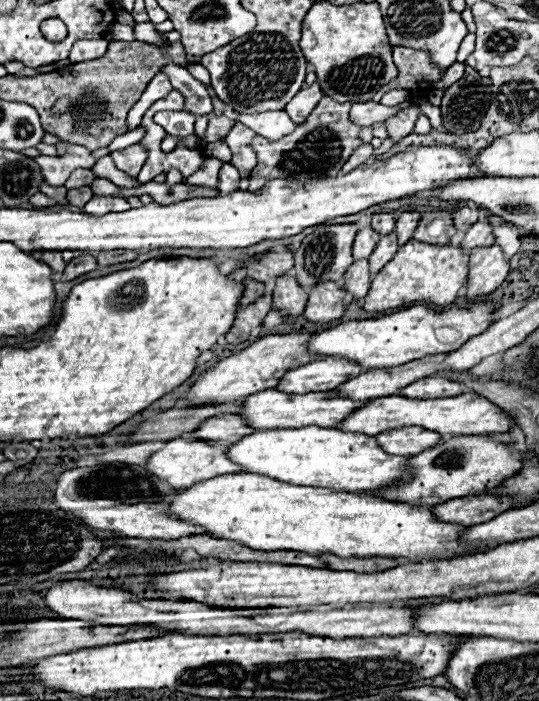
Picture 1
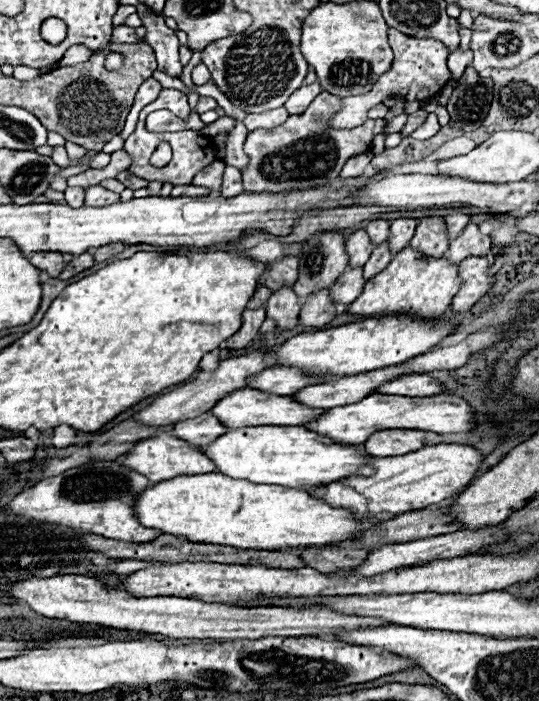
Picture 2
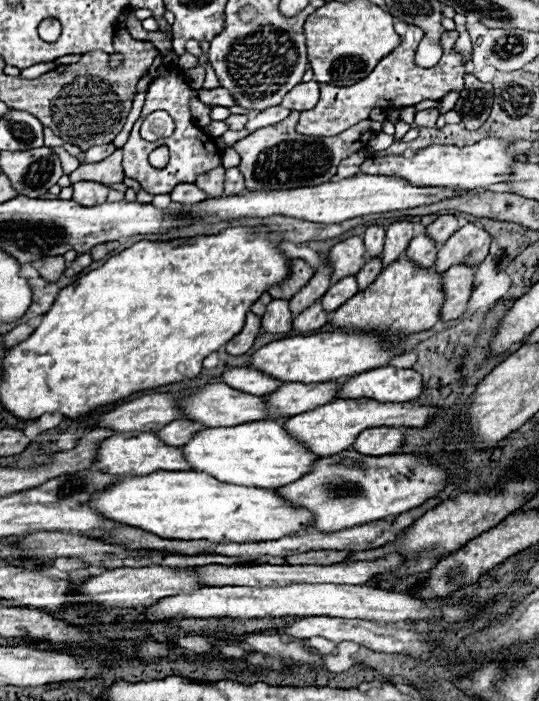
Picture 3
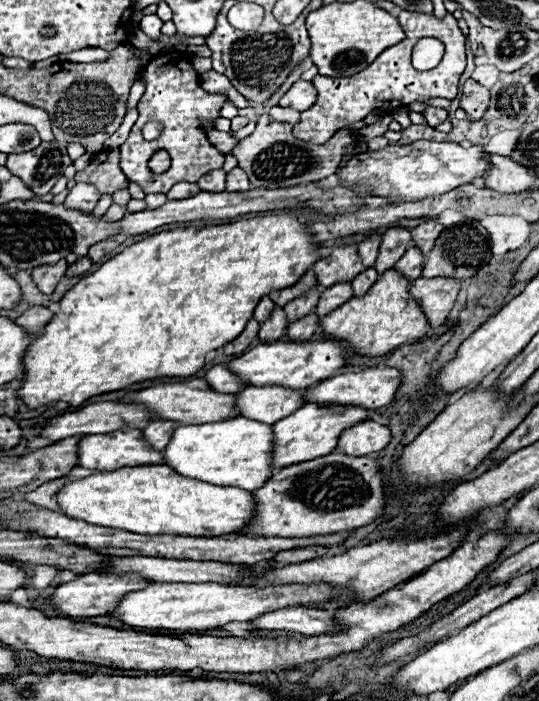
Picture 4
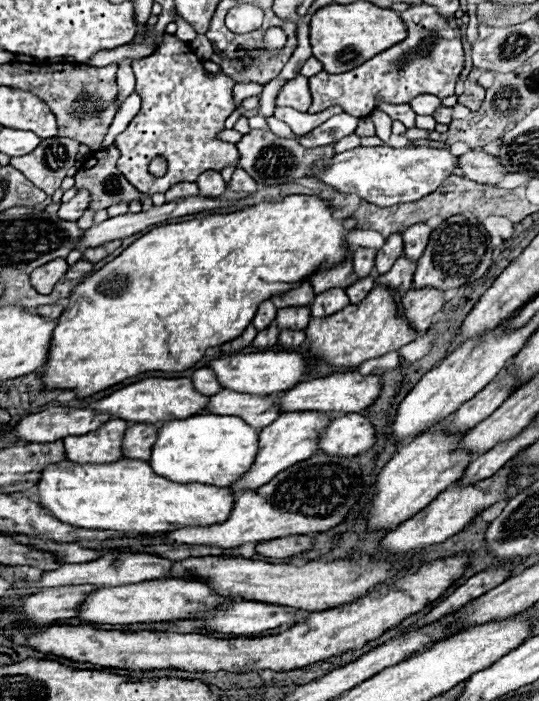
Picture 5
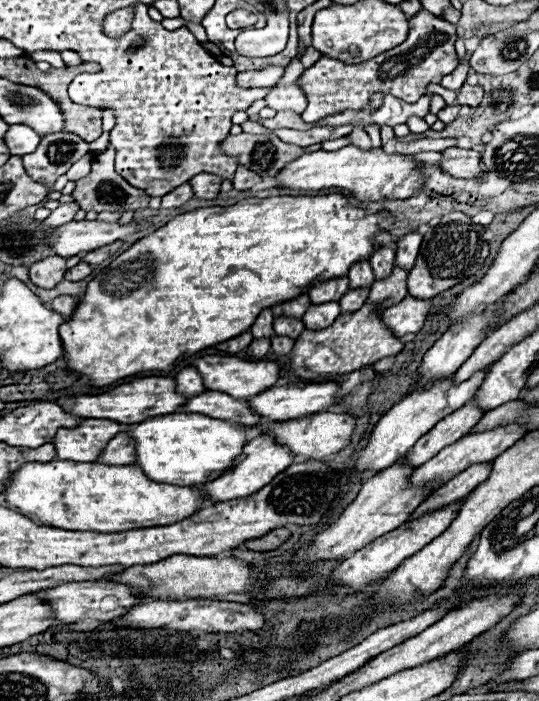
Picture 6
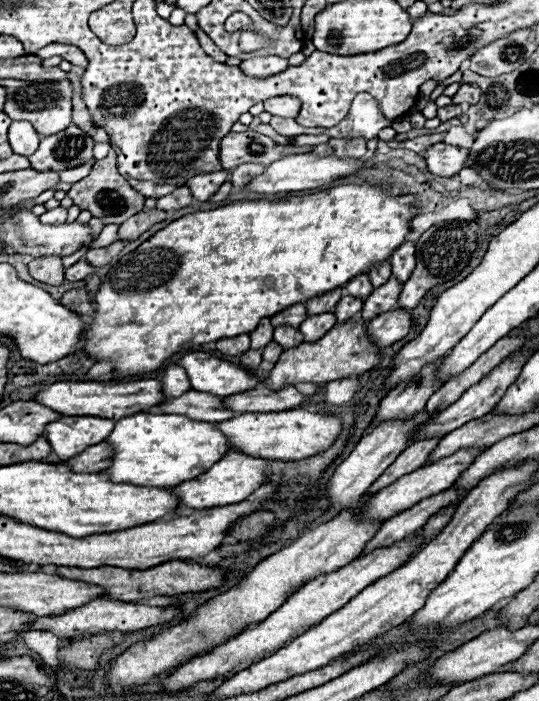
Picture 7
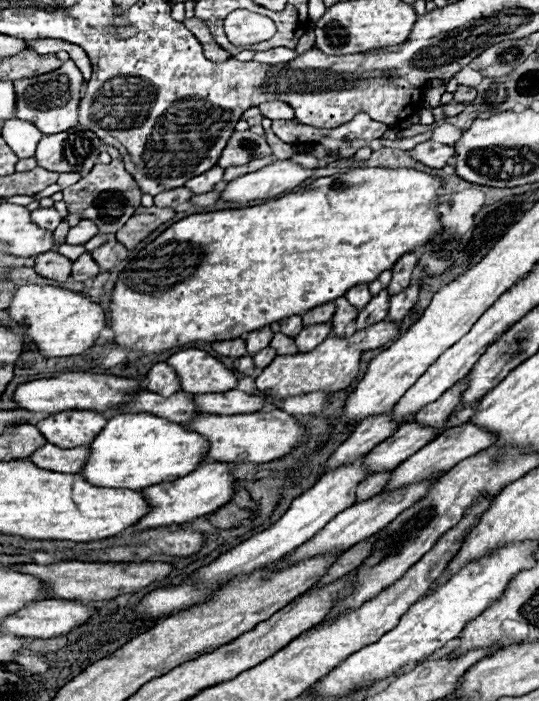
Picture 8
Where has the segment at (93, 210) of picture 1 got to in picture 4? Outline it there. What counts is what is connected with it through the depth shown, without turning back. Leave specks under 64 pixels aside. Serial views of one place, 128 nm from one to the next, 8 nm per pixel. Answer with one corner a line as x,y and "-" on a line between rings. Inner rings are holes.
78,182
64,204
68,204
68,208
80,208
80,212
92,212
94,206
98,204
100,200
100,192
96,190
94,184
86,184
86,182

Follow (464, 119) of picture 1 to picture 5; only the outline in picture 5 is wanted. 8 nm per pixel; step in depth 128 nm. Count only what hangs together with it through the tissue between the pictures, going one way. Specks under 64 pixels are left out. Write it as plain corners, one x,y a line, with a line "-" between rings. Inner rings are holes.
466,80
464,82
464,94
458,96
458,102
464,104
464,106
468,106
472,112
476,112
476,110
480,110
482,100
484,100
484,88
478,86
476,82

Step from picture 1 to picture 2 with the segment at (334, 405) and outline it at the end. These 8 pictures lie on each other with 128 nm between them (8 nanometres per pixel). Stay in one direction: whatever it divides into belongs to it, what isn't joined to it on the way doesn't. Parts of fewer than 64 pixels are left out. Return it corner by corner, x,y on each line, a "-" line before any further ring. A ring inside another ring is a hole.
244,388
238,392
232,392
228,398
222,398
216,408
210,412
216,412
224,424
230,428
244,428
244,426
304,426
308,420
316,420
326,410
322,408
310,408
294,400
294,396
276,396
270,392
260,392
254,388

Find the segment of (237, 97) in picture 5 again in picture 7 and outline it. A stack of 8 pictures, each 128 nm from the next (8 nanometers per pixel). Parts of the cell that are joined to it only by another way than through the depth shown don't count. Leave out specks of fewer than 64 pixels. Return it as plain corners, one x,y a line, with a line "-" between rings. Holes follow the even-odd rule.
256,56
256,58
250,58
246,62
240,64
240,70
250,76
250,78
270,78
270,76
276,76
280,72
284,72
288,68
288,60
284,58
270,58
270,56

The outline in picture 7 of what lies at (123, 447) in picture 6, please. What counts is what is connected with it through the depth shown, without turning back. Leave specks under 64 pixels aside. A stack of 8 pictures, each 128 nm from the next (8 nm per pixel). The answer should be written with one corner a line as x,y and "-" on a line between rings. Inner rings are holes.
108,442
94,444
94,446
86,448
84,452
80,452
78,456
70,458
68,462
62,462
56,458
56,454
50,454
48,462
66,464
66,466
74,468
74,472
100,472
112,464
112,446

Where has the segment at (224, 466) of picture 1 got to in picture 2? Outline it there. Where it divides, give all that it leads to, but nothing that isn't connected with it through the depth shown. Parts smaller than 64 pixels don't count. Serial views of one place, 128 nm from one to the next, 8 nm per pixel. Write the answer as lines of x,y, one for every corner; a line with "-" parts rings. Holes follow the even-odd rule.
154,436
140,440
140,444
136,444
128,452
122,464
128,464
128,468
136,468
136,472
144,472
144,476
148,476
148,480
152,480
154,484
162,480
172,480
176,476
194,476
218,470
216,464
208,460
208,456
204,456
204,452
198,446
192,446
176,436

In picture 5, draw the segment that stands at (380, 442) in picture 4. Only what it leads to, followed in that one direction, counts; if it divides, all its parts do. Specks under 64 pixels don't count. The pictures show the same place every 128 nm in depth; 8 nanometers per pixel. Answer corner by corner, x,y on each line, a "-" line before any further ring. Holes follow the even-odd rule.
346,414
334,418
320,436
320,452
334,456
358,456
376,444
376,430
372,422
360,414

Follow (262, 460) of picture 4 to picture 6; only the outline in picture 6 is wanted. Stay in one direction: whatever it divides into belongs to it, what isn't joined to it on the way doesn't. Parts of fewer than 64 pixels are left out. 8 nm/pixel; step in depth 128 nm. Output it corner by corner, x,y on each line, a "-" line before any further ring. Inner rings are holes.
176,412
176,414
166,414
166,416
156,416
150,420
144,420
140,424
130,424
124,428
132,428
132,436
136,436
136,462
150,480
156,482
166,482
166,484
174,484
174,486
198,486
204,482
212,482
218,476
222,476
224,472
228,472
236,460
236,456
240,456
240,452
246,446
246,426
244,424
236,424
236,422
228,422
228,420
218,420
218,418
210,418
210,416
202,416
202,414
184,414
184,412

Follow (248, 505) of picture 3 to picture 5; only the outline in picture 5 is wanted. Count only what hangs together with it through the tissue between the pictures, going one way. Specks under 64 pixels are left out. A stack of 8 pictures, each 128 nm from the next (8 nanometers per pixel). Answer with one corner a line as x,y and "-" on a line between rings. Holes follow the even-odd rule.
118,460
114,464
60,464
42,472
38,502
58,520
92,530
118,530
128,534
160,534
188,526
212,526
230,518
234,492
208,484
180,484
158,476
144,460

